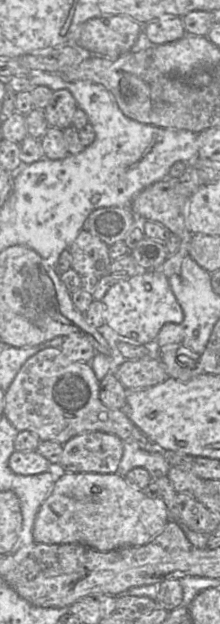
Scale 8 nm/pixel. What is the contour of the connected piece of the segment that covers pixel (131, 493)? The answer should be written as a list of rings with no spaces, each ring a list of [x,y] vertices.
[[[62,473],[35,521],[34,540],[47,545],[83,544],[109,552],[152,541],[169,522],[162,499],[151,499],[115,474]]]

